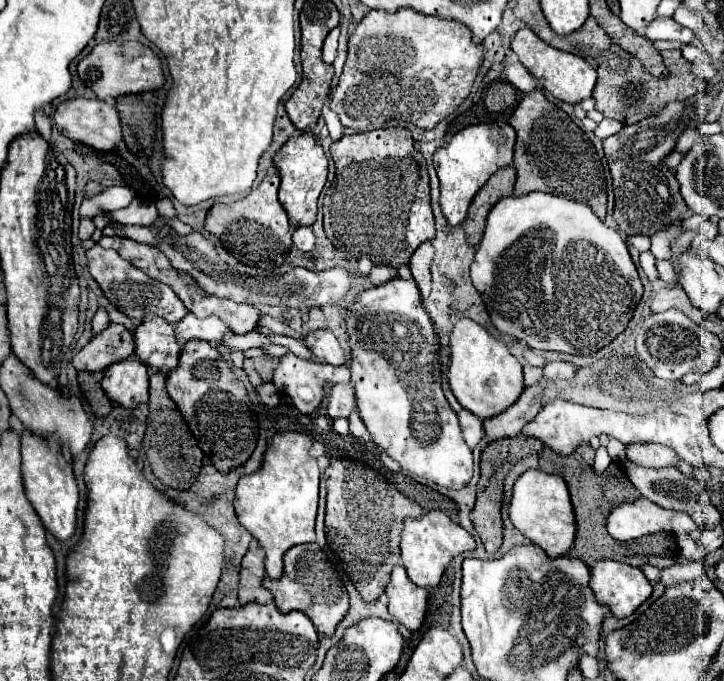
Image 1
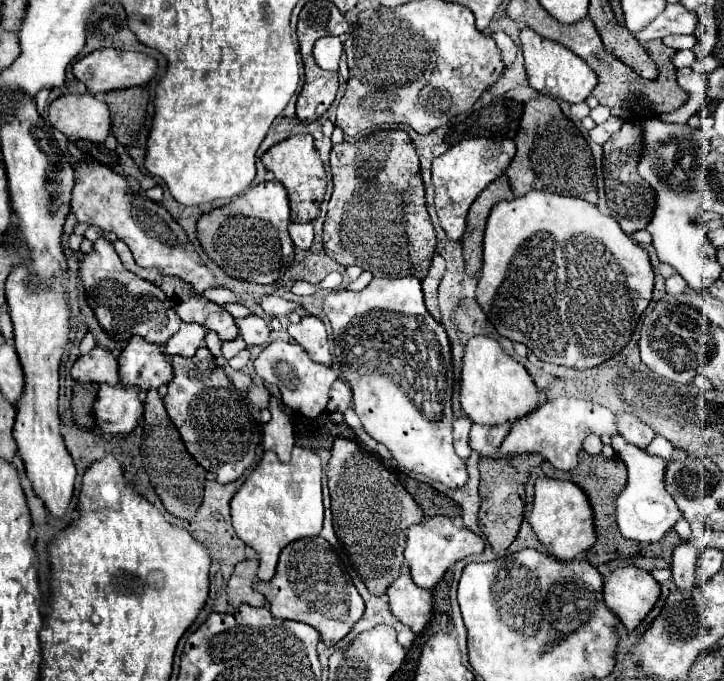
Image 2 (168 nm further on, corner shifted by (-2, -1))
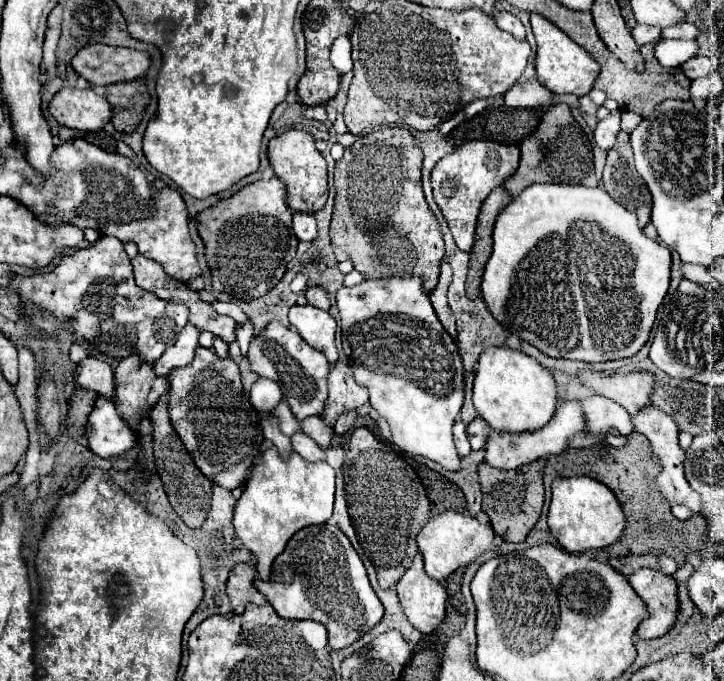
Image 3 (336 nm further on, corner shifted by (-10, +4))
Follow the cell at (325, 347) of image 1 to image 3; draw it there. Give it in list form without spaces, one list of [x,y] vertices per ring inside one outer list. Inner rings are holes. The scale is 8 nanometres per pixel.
[[[310,304],[292,306],[290,308],[290,324],[298,330],[298,334],[308,342],[308,346],[320,350],[330,364],[338,360],[338,350],[334,344],[336,336],[336,320]]]

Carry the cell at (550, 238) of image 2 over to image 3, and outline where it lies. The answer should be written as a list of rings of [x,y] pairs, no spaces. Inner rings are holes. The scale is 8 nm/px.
[[[532,184],[528,186],[514,202],[510,202],[496,220],[494,226],[494,252],[486,264],[482,276],[482,298],[492,312],[492,316],[520,340],[536,346],[540,352],[552,358],[568,358],[568,360],[584,360],[584,362],[606,362],[634,356],[648,340],[652,324],[656,320],[656,312],[668,292],[670,286],[670,250],[656,240],[650,240],[642,228],[638,226],[636,214],[628,212],[616,200],[608,196],[604,188],[586,188],[572,184]]]

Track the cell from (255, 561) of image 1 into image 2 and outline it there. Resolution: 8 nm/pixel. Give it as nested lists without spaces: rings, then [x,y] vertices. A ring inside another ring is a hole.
[[[248,559],[248,561],[242,561],[236,565],[234,573],[232,573],[232,579],[228,581],[228,603],[238,607],[242,603],[248,603],[248,605],[254,605],[254,607],[264,607],[266,605],[266,599],[264,595],[260,595],[258,591],[252,589],[252,583],[256,579],[256,571],[258,571],[258,559]]]

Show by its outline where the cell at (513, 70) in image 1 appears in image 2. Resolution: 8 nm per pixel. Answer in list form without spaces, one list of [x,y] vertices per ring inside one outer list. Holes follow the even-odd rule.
[[[502,31],[494,33],[492,39],[496,41],[496,45],[498,45],[500,53],[502,53],[502,63],[506,67],[510,67],[514,63],[514,59],[516,59],[516,45],[514,45],[514,41],[506,33],[502,33]]]

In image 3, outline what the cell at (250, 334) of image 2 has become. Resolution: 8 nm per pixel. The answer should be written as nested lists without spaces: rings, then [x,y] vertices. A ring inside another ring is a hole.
[[[214,300],[214,302],[210,302],[210,306],[212,306],[218,314],[234,318],[238,324],[246,322],[246,318],[248,318],[248,316],[240,310],[240,306],[238,306],[238,304],[234,304],[234,302],[220,302],[220,300]]]

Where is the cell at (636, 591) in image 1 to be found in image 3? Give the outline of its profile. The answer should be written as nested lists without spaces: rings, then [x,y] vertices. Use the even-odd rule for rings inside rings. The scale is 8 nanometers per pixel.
[[[640,568],[628,578],[630,586],[644,600],[648,618],[638,628],[638,638],[652,640],[664,636],[678,618],[676,580],[654,568]]]

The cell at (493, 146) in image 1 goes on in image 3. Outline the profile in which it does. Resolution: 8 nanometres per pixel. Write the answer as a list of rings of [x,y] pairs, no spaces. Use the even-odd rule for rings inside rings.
[[[470,140],[456,148],[452,154],[438,160],[432,170],[432,190],[438,208],[442,210],[446,224],[454,236],[460,250],[470,252],[474,244],[474,228],[482,202],[486,196],[500,186],[512,172],[516,172],[520,160],[520,150],[516,146],[498,144],[492,140]]]

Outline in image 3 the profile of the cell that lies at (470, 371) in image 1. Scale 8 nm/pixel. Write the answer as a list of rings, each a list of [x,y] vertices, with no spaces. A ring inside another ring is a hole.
[[[508,346],[488,348],[478,360],[474,378],[474,408],[498,432],[540,430],[552,418],[558,404],[554,376],[534,358]]]

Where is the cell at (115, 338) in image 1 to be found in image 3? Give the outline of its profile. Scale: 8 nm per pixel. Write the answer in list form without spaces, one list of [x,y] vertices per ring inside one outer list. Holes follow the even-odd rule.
[[[92,356],[76,366],[74,382],[80,388],[92,390],[108,400],[114,396],[114,372],[112,372],[112,368],[106,362],[96,360]]]

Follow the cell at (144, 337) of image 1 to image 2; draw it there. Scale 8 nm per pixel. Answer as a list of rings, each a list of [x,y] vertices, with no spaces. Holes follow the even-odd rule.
[[[138,335],[124,347],[118,365],[120,381],[140,389],[158,389],[172,379],[172,365],[164,355],[164,345],[148,343]]]

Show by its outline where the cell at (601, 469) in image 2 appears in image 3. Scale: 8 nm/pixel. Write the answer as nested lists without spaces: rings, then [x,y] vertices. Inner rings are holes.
[[[632,432],[628,436],[628,444],[624,448],[612,448],[606,442],[582,450],[570,448],[564,454],[548,456],[548,464],[558,472],[558,476],[590,476],[594,480],[600,480],[616,494],[618,502],[622,504],[626,514],[626,530],[618,542],[596,552],[596,558],[600,562],[628,554],[656,554],[670,556],[678,564],[684,564],[688,554],[692,550],[700,550],[700,546],[708,540],[704,538],[704,532],[708,534],[708,522],[704,516],[694,514],[682,522],[670,512],[666,502],[656,502],[660,494],[652,488],[652,484],[656,472],[660,472],[660,462],[656,462],[648,438],[638,432]]]

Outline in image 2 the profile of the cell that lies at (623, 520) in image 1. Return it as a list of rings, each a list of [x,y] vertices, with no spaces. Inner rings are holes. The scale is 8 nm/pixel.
[[[616,435],[612,439],[612,447],[618,453],[618,457],[628,467],[628,485],[616,499],[616,523],[624,539],[634,541],[660,541],[668,529],[676,525],[680,519],[680,509],[674,503],[672,495],[664,489],[664,469],[666,461],[662,457],[648,455],[640,451],[638,447],[632,447],[622,439],[622,435]]]

